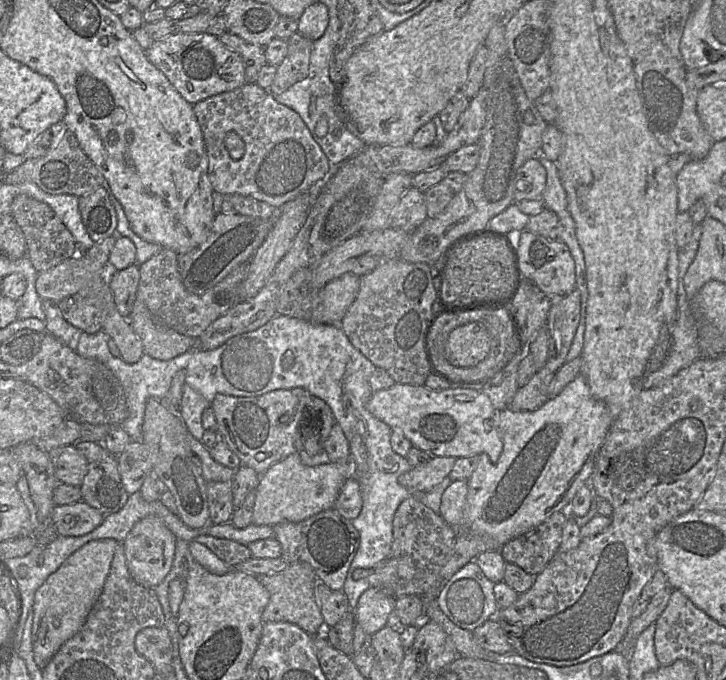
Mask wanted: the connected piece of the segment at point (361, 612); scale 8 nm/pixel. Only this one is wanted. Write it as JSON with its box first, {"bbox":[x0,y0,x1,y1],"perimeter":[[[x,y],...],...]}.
{"bbox":[354,587,396,635],"perimeter":[[[374,587],[365,590],[354,609],[355,625],[359,625],[366,633],[373,635],[388,624],[388,618],[395,609],[396,597]]]}

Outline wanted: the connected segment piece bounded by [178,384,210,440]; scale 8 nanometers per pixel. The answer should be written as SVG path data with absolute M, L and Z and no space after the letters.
M185 384L183 386L182 400L178 414L183 420L189 433L197 440L203 436L205 429L202 425L202 413L210 403L197 391Z

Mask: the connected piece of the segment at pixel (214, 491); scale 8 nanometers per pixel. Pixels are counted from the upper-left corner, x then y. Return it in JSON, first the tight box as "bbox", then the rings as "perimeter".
{"bbox":[206,481,235,525],"perimeter":[[[232,481],[207,482],[206,494],[210,522],[219,525],[230,522],[235,510],[233,506]]]}

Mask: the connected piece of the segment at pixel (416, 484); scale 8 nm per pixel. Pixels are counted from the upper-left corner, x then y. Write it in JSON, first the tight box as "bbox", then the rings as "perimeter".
{"bbox":[398,456,457,491],"perimeter":[[[433,456],[422,465],[416,465],[398,478],[400,485],[408,490],[429,491],[449,476],[457,458]]]}

